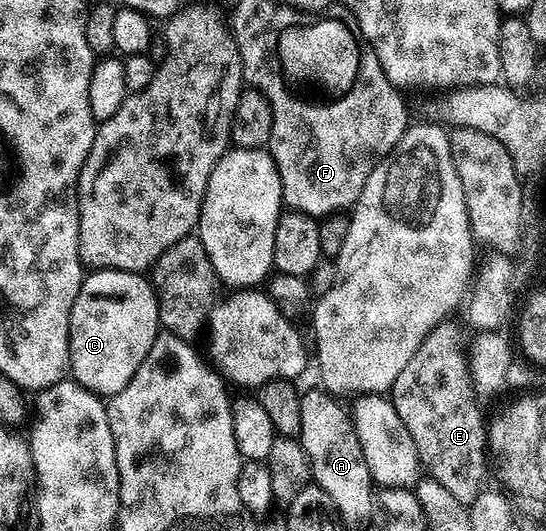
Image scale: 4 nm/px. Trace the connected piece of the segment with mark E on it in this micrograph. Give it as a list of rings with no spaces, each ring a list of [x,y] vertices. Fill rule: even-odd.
[[[449,323],[438,324],[424,338],[422,345],[416,350],[412,362],[400,370],[396,382],[392,382],[388,398],[394,403],[396,414],[400,414],[400,422],[408,426],[408,434],[412,434],[412,442],[416,442],[416,454],[419,465],[440,486],[445,486],[462,504],[469,506],[483,491],[488,480],[488,447],[487,421],[482,421],[482,412],[478,409],[476,389],[470,379],[470,367],[465,353],[460,350],[458,336],[449,328]]]

